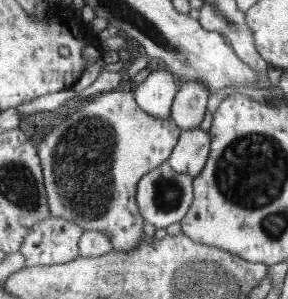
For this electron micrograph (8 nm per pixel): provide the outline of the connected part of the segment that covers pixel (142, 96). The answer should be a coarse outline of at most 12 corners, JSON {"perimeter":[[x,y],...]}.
{"perimeter":[[166,67],[148,68],[132,89],[137,104],[171,117],[181,83]]}

